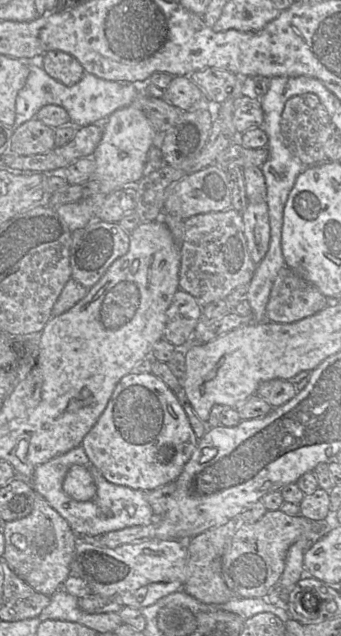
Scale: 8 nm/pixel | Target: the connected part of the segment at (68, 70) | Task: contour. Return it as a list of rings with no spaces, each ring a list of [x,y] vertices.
[[[49,51],[43,55],[43,69],[66,86],[78,83],[85,70],[72,55],[62,51]]]

